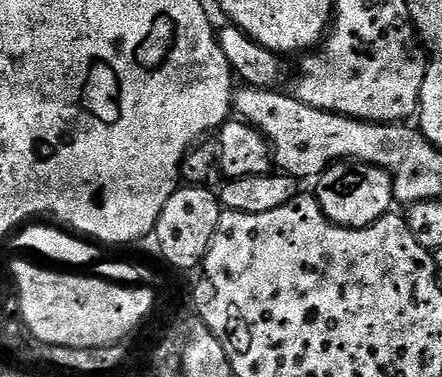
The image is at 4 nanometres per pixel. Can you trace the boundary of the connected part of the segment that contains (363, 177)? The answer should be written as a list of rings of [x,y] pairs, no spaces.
[[[340,160],[322,171],[317,177],[316,195],[320,210],[334,224],[342,228],[366,228],[375,224],[381,216],[395,207],[394,179],[375,164],[365,164],[362,160]]]

